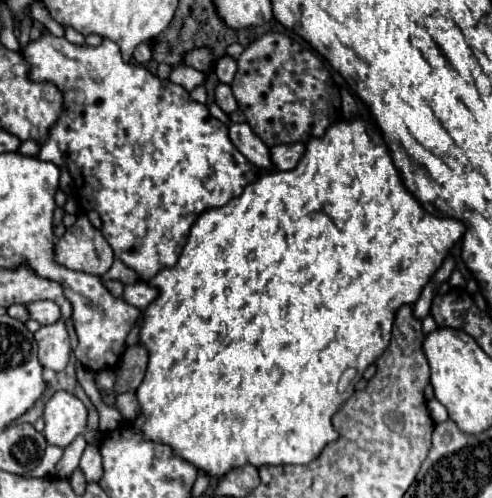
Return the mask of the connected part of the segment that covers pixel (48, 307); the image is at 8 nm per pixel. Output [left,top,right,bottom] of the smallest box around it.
[26,300,60,324]

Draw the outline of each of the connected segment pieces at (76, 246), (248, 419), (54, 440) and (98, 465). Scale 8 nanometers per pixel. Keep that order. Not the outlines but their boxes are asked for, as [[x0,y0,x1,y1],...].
[[54,214,114,276],[132,118,464,478],[44,392,88,448],[78,444,102,482]]

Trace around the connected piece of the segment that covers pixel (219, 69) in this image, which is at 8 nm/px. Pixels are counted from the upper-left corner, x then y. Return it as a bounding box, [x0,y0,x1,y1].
[216,56,236,84]

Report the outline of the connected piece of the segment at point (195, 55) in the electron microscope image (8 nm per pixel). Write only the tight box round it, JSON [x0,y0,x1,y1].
[184,50,212,72]

